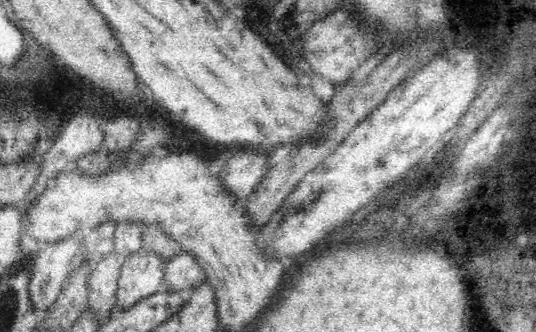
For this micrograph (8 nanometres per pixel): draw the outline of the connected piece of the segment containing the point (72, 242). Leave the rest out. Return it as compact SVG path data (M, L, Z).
M71 236L55 242L39 242L29 281L30 300L38 314L49 310L60 296L70 264L81 252L78 238Z

